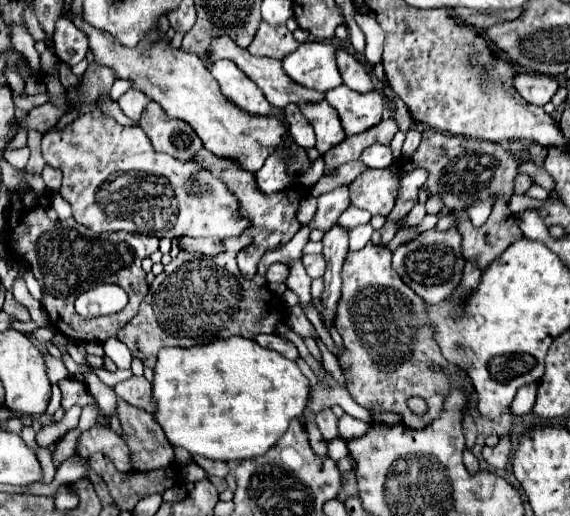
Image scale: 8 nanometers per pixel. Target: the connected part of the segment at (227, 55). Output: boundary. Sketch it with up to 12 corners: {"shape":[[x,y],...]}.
{"shape":[[228,37],[212,41],[210,61],[234,61],[268,103],[316,103],[324,93],[296,85],[282,63],[254,57]]}

